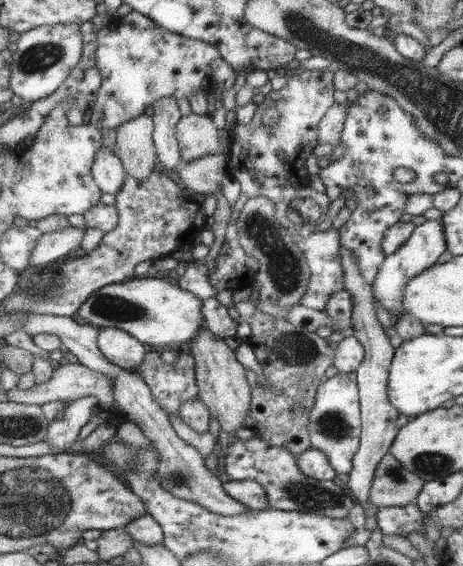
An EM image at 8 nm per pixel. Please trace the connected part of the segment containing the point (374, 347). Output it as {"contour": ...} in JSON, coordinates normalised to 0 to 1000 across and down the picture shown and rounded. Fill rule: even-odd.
{"contour":[[[734,433],[732,459],[741,470],[741,514],[749,514],[760,527],[762,551],[756,558],[758,592],[767,594],[784,611],[784,634],[769,652],[767,677],[773,687],[773,710],[778,712],[778,779],[771,797],[758,807],[758,832],[749,836],[747,857],[775,892],[806,892],[797,885],[799,857],[806,853],[810,827],[819,813],[838,800],[853,767],[870,751],[853,751],[862,728],[853,726],[836,705],[836,657],[849,634],[851,615],[840,606],[836,590],[810,558],[806,542],[803,504],[788,500],[771,475],[771,458],[758,443]]]}

